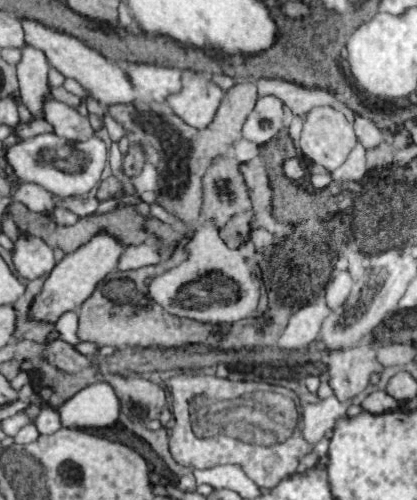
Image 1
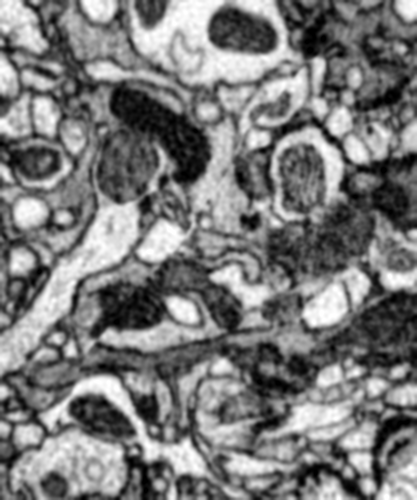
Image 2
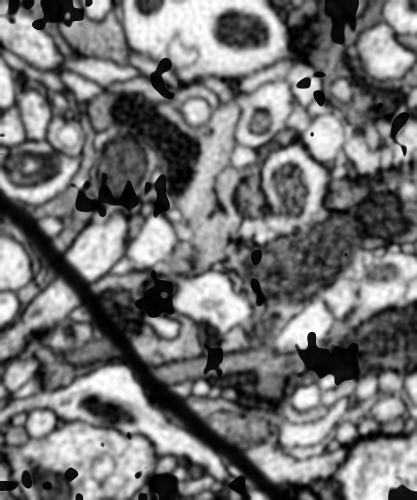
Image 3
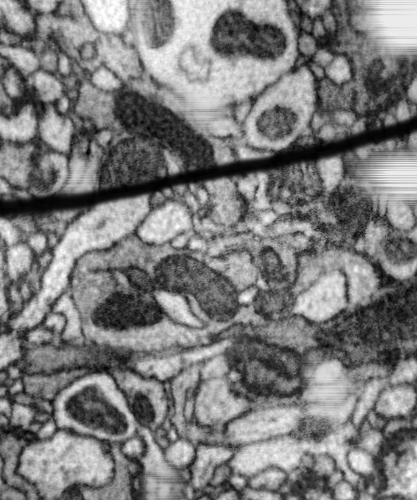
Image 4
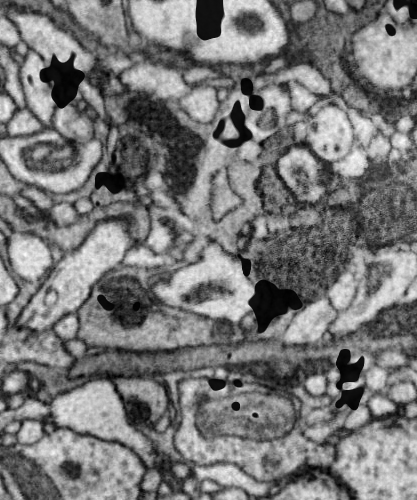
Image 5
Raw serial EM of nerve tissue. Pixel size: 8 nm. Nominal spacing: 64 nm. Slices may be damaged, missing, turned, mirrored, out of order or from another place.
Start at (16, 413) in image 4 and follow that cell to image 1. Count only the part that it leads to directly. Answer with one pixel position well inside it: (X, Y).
(29, 434)

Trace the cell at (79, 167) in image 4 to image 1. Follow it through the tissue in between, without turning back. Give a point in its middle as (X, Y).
(69, 125)

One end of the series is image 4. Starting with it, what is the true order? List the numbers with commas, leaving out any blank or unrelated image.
4, 2, 3, 5, 1

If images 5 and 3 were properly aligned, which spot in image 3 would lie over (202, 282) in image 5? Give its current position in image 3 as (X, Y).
(191, 292)

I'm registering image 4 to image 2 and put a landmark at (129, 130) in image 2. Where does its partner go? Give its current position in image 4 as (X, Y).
(136, 142)

